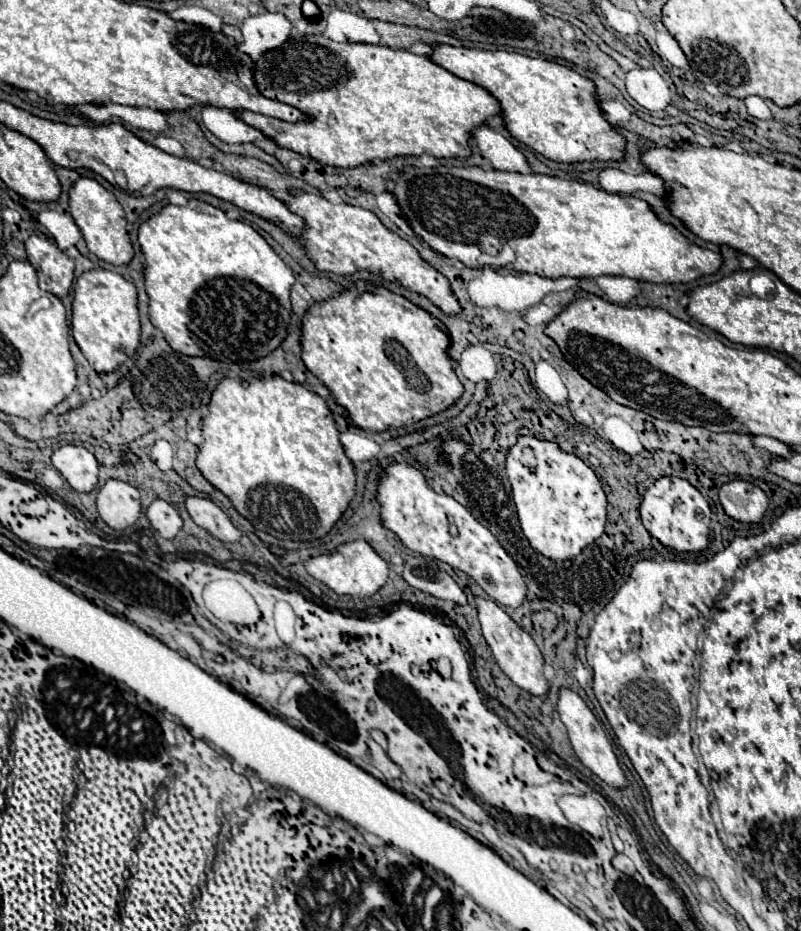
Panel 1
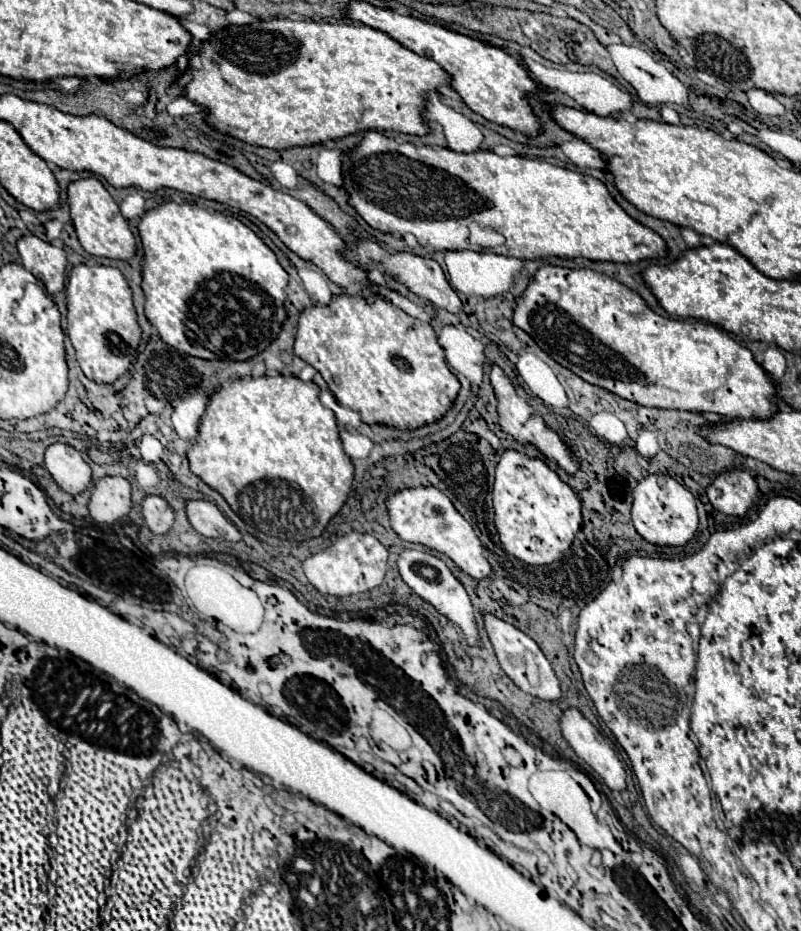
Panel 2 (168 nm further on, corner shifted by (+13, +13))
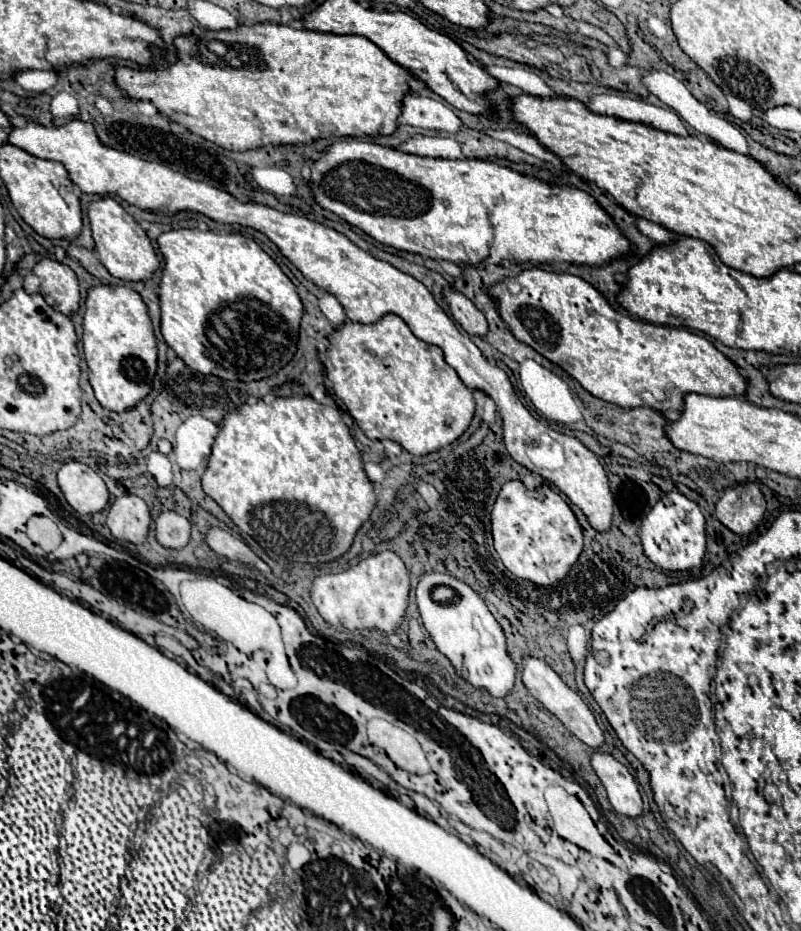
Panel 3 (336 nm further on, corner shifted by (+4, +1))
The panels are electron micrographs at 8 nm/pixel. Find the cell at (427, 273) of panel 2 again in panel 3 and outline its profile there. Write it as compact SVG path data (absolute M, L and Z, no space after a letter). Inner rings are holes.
M452 286L444 288L444 302L448 304L452 318L472 336L484 336L488 330L486 318L484 314L480 314L480 310L468 300L464 298L464 294L460 294L458 290L454 290Z

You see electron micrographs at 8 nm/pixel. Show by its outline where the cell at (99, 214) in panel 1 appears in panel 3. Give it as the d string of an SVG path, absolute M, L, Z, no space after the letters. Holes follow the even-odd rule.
M110 196L94 200L88 208L92 238L94 238L94 250L100 256L100 262L106 266L106 270L120 278L120 280L148 280L154 270L160 266L158 256L154 254L154 248L146 236L146 232L134 222L134 218Z

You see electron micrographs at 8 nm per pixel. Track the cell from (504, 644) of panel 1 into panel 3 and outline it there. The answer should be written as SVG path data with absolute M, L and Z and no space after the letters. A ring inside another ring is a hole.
M524 656L524 670L522 670L522 682L524 686L528 688L528 692L548 710L552 712L574 736L578 736L582 742L586 742L588 746L592 748L600 748L602 742L604 742L604 736L602 736L602 730L596 726L596 720L590 712L590 708L582 702L582 698L570 690L562 678L548 666L546 660L542 658L534 658L534 656Z

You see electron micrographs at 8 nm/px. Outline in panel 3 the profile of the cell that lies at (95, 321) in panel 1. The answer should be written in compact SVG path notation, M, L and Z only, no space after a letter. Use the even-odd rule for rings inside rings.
M94 286L86 296L84 312L84 358L96 400L114 412L122 412L140 402L152 388L156 374L156 338L146 304L128 286Z

